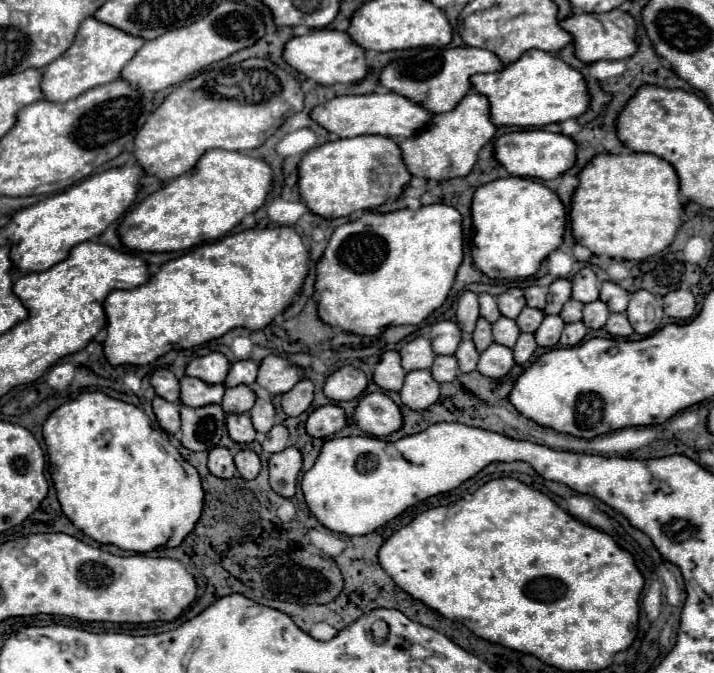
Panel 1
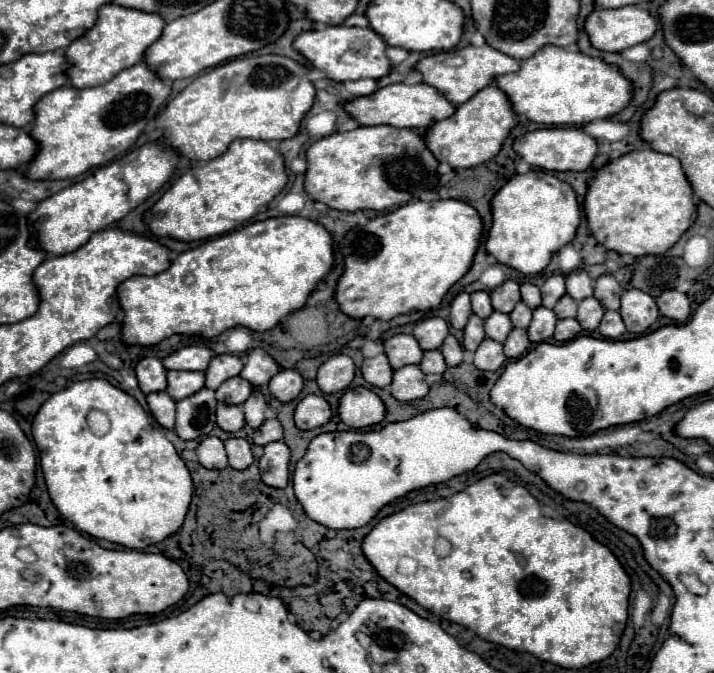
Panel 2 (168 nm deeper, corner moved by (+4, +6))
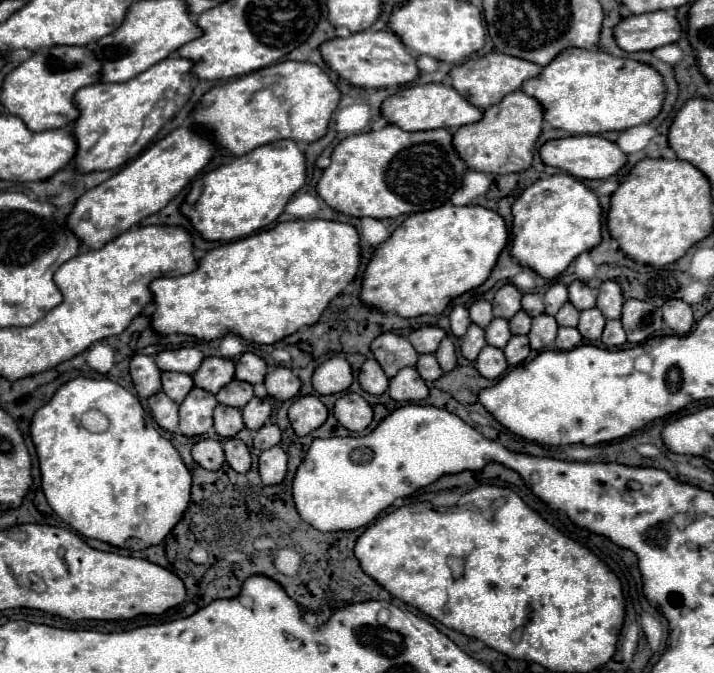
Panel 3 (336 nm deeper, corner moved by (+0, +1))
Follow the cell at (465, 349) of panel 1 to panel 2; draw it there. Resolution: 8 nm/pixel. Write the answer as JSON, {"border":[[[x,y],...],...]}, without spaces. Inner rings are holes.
{"border":[[[451,334],[445,338],[445,342],[443,342],[443,346],[439,350],[445,356],[447,366],[459,366],[463,362],[463,348],[459,346],[457,338],[451,336]]]}

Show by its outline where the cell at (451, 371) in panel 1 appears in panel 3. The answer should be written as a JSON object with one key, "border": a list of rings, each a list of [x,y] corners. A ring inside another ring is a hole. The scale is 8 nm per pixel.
{"border":[[[419,355],[419,361],[417,361],[415,369],[419,371],[419,375],[425,381],[437,381],[443,375],[443,371],[441,371],[435,355]]]}

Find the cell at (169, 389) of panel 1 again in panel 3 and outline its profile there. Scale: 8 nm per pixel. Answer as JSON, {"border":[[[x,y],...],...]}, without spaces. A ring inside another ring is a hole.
{"border":[[[135,355],[129,363],[133,385],[139,397],[151,397],[161,391],[161,369],[149,355]]]}

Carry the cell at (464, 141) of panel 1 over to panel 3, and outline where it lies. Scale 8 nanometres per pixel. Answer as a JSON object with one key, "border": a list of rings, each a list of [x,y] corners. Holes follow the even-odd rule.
{"border":[[[513,91],[505,95],[497,105],[483,109],[483,117],[477,123],[463,125],[453,133],[453,147],[465,165],[481,173],[513,173],[523,171],[531,165],[531,149],[541,133],[543,109],[541,105],[525,95],[523,91]]]}

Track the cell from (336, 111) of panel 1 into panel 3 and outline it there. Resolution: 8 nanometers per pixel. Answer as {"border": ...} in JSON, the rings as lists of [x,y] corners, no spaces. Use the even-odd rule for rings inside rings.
{"border":[[[429,83],[429,85],[413,85],[403,91],[389,95],[381,105],[381,115],[387,123],[401,127],[403,131],[427,131],[427,129],[457,129],[481,119],[481,109],[473,107],[465,97],[461,97],[451,85]]]}

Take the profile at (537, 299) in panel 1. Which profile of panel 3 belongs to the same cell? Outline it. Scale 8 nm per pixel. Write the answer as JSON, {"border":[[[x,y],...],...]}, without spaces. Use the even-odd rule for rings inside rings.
{"border":[[[523,293],[523,301],[521,301],[523,309],[531,315],[537,317],[543,313],[543,297],[537,293]]]}

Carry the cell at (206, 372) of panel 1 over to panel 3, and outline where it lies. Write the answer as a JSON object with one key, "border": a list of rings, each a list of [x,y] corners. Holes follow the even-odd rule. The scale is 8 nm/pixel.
{"border":[[[181,347],[181,349],[175,349],[175,351],[161,351],[155,357],[161,371],[179,371],[179,373],[187,373],[187,375],[193,375],[201,367],[203,359],[205,359],[205,355],[195,347]]]}

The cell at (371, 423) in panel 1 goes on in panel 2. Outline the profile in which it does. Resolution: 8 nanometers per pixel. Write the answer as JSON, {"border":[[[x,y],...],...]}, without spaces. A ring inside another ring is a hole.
{"border":[[[357,386],[357,388],[345,390],[345,394],[339,400],[337,414],[349,428],[359,430],[381,422],[385,416],[385,406],[375,392],[371,392],[369,388]]]}

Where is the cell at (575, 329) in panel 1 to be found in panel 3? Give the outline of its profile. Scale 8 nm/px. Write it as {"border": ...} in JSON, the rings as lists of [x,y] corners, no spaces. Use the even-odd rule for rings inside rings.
{"border":[[[561,327],[559,333],[557,333],[555,345],[557,345],[557,349],[573,349],[581,341],[583,341],[583,337],[581,337],[581,333],[575,327]]]}

